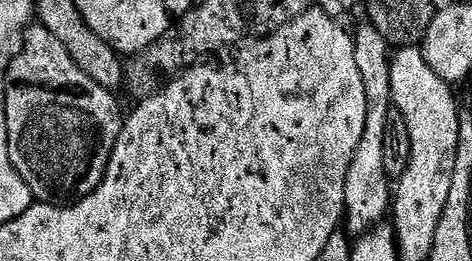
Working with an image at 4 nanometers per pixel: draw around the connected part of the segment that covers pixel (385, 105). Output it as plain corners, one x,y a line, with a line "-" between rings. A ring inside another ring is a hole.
364,22
359,29
354,29
355,53
357,54
357,68
361,70
361,78
365,82
365,94
367,95
367,118
365,120
365,134
361,136
361,146
353,154
353,162
349,168
347,182
345,184
345,228
348,233
356,237
363,237
364,234
376,228
388,219
393,208
393,180
385,170
385,122
393,110
391,103
391,58
389,45
381,30
377,30
375,25

